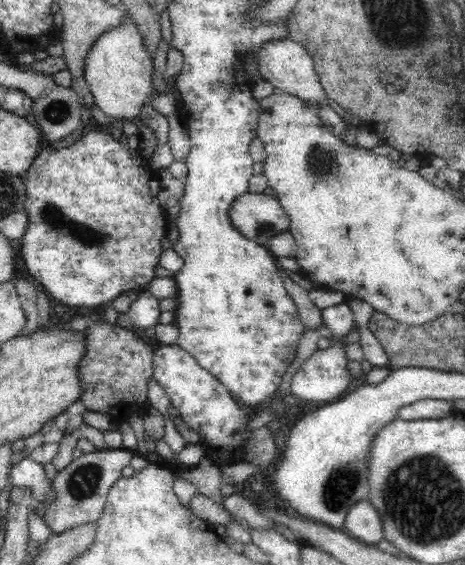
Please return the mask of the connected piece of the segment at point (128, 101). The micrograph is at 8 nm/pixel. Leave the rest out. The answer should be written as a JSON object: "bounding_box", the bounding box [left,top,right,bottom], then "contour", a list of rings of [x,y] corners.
{"bounding_box":[84,16,154,120],"contour":[[[130,16],[99,36],[89,49],[84,63],[84,80],[94,98],[94,104],[113,120],[138,117],[141,106],[150,99],[154,64]]]}

